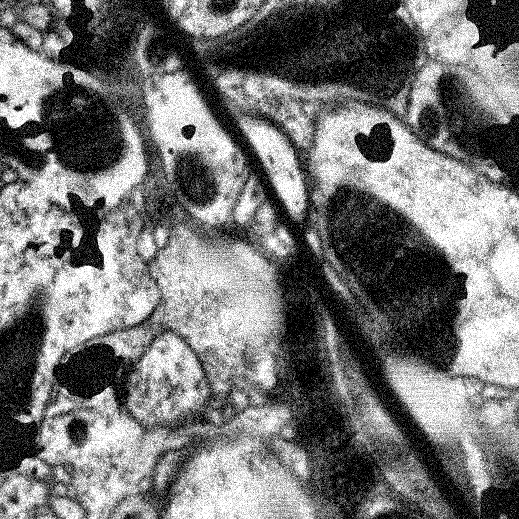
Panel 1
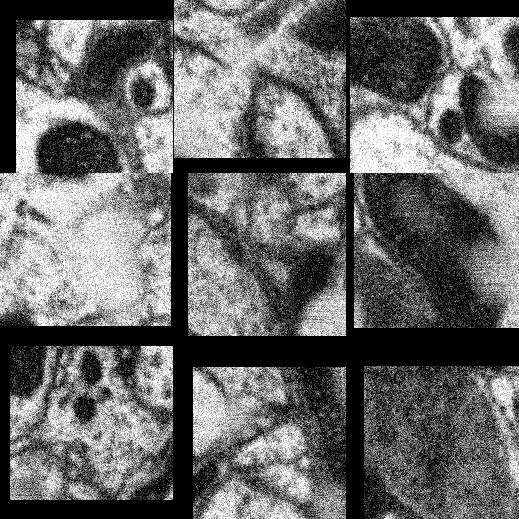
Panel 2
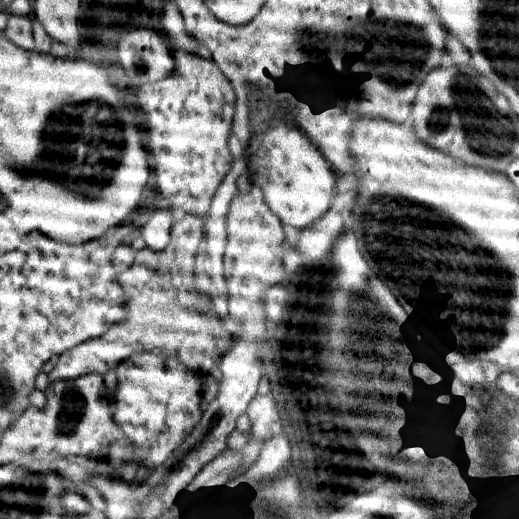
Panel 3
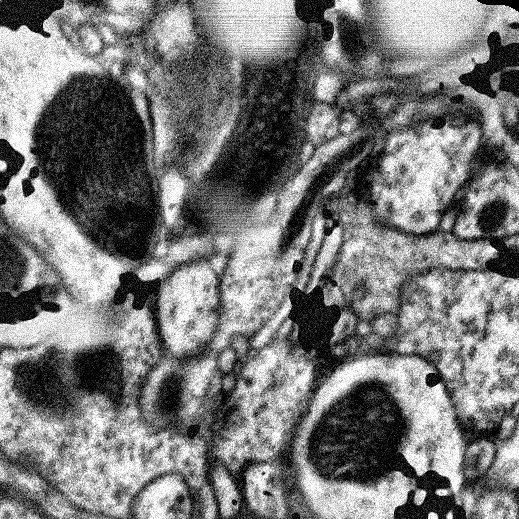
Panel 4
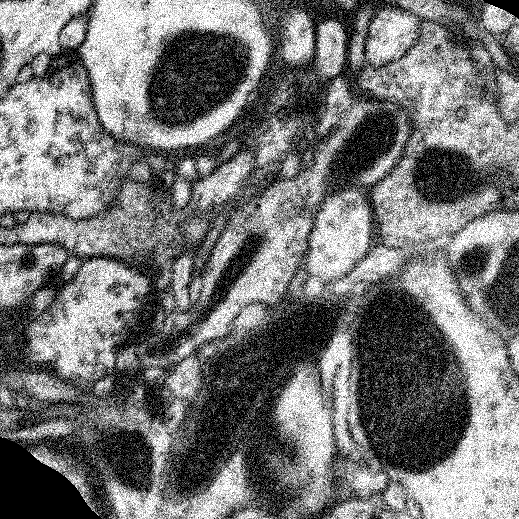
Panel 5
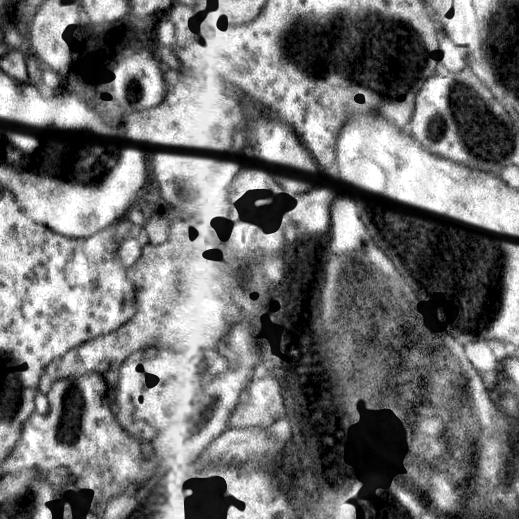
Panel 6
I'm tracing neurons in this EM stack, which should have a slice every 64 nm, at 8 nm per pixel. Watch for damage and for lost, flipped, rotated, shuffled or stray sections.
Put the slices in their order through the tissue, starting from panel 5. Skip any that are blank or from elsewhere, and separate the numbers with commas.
5, 4, 3, 6, 2, 1

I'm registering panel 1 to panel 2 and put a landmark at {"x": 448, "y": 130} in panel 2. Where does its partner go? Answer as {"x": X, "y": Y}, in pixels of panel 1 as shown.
{"x": 426, "y": 128}

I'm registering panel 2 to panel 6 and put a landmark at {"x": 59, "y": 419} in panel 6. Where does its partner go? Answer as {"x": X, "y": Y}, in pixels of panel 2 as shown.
{"x": 76, "y": 390}

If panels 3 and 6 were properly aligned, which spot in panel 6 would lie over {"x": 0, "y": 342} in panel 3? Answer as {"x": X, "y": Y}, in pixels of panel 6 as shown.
{"x": 1, "y": 342}

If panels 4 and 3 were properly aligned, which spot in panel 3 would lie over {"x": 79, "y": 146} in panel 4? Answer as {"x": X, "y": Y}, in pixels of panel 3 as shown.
{"x": 472, "y": 279}

